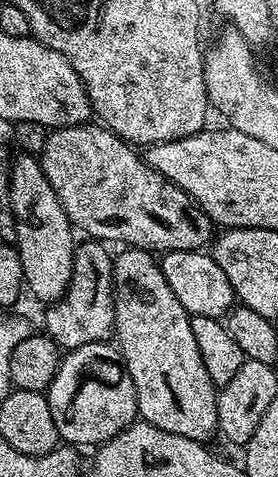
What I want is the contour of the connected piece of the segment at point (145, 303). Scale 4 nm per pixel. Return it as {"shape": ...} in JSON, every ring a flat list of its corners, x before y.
{"shape":[[125,248,120,255,119,253,113,260,113,288,115,297,115,321,116,329,115,336,118,344,118,349,121,353,121,360,127,372,130,373,131,380,134,381,135,393,136,393,136,408,137,414,141,417,141,420,146,423,154,425,156,428,165,429,168,433,175,433,182,437,188,437,190,440,196,440,198,442,207,442,208,437,217,432,217,403,216,397,218,394,215,384,212,382,212,378,206,370,206,365,202,362,202,355,198,350,198,343,194,338,194,331,192,325,191,315,188,314,188,310,175,296,174,291,170,289,169,283,165,279,165,275,162,274,159,267,159,262,155,259,155,256,145,251,143,248]]}

